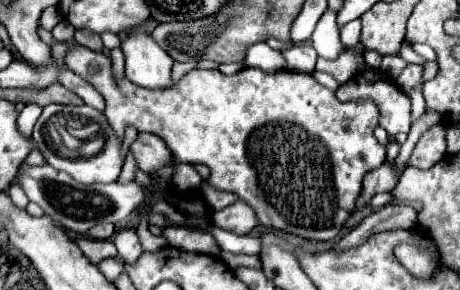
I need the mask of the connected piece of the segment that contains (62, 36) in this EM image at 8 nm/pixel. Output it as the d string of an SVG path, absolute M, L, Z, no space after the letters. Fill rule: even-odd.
M62 20L52 30L52 35L57 41L73 40L75 28L67 21Z

